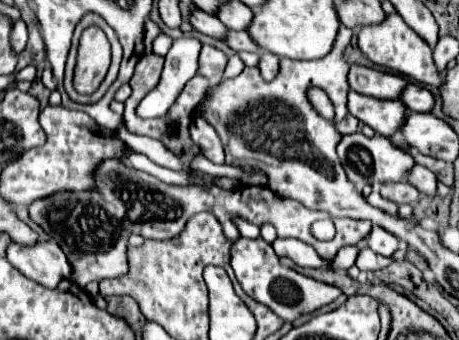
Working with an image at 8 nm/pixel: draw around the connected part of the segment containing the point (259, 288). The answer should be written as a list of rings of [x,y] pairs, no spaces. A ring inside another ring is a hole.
[[[240,237],[232,245],[232,269],[236,273],[238,283],[246,291],[246,295],[250,295],[254,301],[260,301],[262,305],[266,305],[282,321],[290,321],[290,323],[302,315],[308,315],[308,313],[332,303],[338,295],[342,295],[342,291],[334,285],[310,279],[306,275],[296,273],[290,267],[280,265],[278,255],[274,253],[272,245],[266,243],[262,237],[258,237],[258,239]]]

